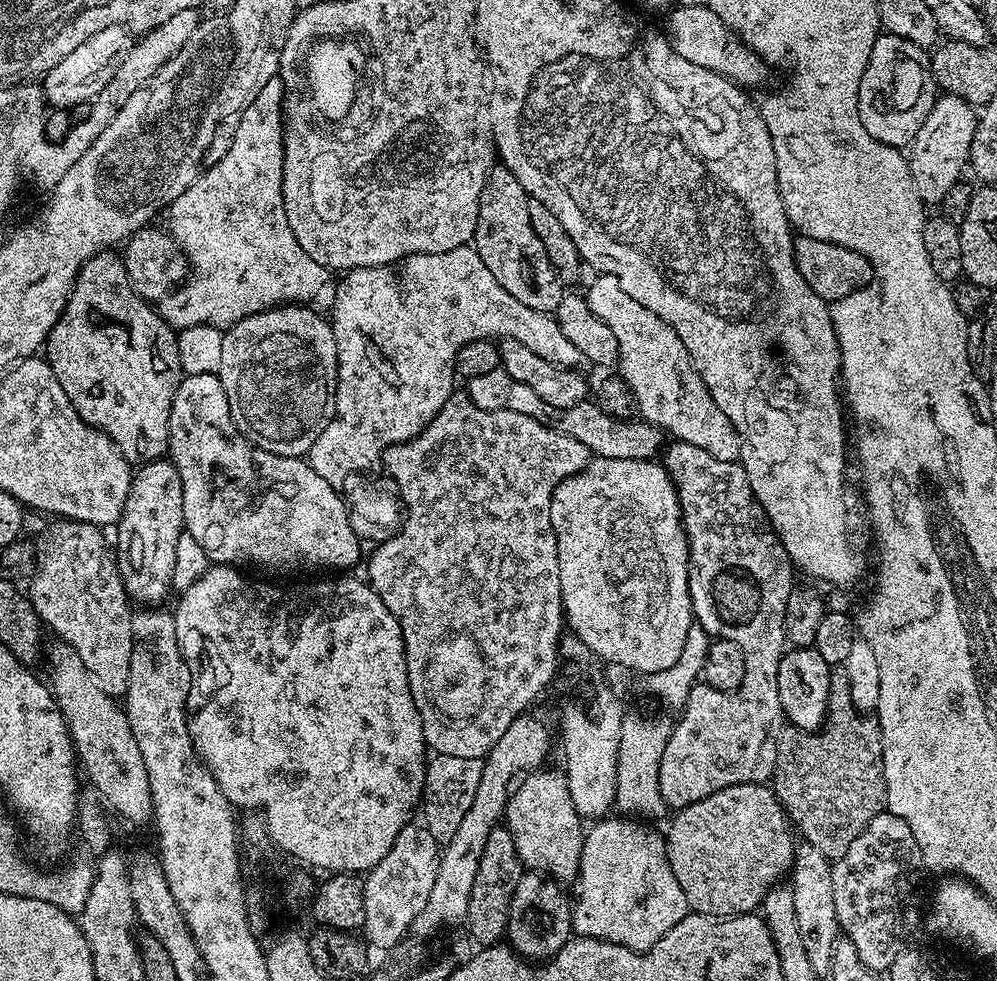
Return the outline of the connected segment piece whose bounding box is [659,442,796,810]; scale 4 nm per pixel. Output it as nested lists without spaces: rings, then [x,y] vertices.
[[[679,442],[669,443],[663,456],[662,463],[676,485],[676,493],[683,500],[682,515],[689,541],[688,585],[693,619],[710,636],[739,643],[746,658],[746,674],[739,688],[723,692],[710,684],[697,682],[682,701],[681,708],[684,709],[680,712],[680,721],[671,725],[666,750],[662,750],[660,793],[669,809],[679,810],[702,798],[710,798],[710,794],[726,786],[762,784],[772,779],[776,742],[786,724],[782,698],[778,698],[778,670],[788,650],[785,612],[787,599],[796,586],[796,570],[788,551],[768,521],[766,510],[762,510],[743,464],[735,460],[722,462],[722,458],[714,458],[714,454],[698,450],[698,446]]]

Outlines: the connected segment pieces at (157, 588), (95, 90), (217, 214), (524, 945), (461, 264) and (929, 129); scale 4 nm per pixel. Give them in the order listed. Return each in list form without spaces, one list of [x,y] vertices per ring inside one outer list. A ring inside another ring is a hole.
[[[161,458],[159,460],[149,460],[141,463],[135,469],[132,477],[132,485],[130,486],[130,494],[126,498],[126,506],[122,510],[119,520],[114,525],[116,531],[116,540],[114,536],[114,555],[116,557],[116,565],[118,566],[118,574],[122,580],[122,586],[126,590],[129,601],[135,602],[140,606],[160,606],[165,602],[168,592],[173,591],[172,586],[172,571],[174,570],[174,549],[178,547],[178,538],[184,533],[184,511],[182,510],[182,477],[178,474],[178,470],[172,464],[171,459]]]
[[[115,24],[106,30],[98,30],[94,38],[86,38],[78,50],[66,54],[58,66],[43,73],[42,87],[45,101],[52,108],[71,109],[72,104],[84,104],[96,99],[98,93],[116,78],[116,71],[123,60],[130,55],[134,40],[129,29]]]
[[[279,75],[270,78],[270,82],[258,90],[258,98],[244,107],[235,124],[236,133],[224,157],[213,168],[205,167],[199,178],[182,190],[182,194],[178,194],[166,209],[170,235],[183,250],[190,269],[188,279],[158,304],[160,317],[174,330],[203,324],[227,330],[247,316],[285,302],[312,302],[328,284],[329,269],[314,262],[314,258],[302,250],[290,228],[290,218],[286,218],[282,194],[284,82]]]
[[[535,870],[523,873],[510,902],[507,943],[511,951],[529,962],[547,962],[560,952],[562,945],[569,943],[573,935],[572,904],[570,896],[557,881]]]
[[[475,247],[419,252],[407,257],[399,268],[400,272],[395,272],[397,269],[392,266],[345,271],[332,300],[330,323],[336,343],[336,414],[326,430],[314,438],[314,446],[306,453],[309,466],[331,480],[337,479],[337,475],[346,476],[379,465],[383,452],[390,446],[419,436],[451,398],[452,383],[458,380],[456,355],[470,342],[493,338],[517,340],[530,346],[530,350],[546,362],[562,368],[576,368],[582,360],[574,342],[562,334],[555,315],[530,310],[530,306],[518,302],[514,294],[502,290],[498,278],[490,274]]]
[[[951,94],[937,95],[930,114],[926,114],[926,122],[918,130],[918,134],[910,145],[910,155],[907,157],[908,169],[917,189],[941,188],[948,192],[956,184],[960,171],[965,171],[968,164],[970,146],[974,138],[978,112],[973,105],[961,96]]]

